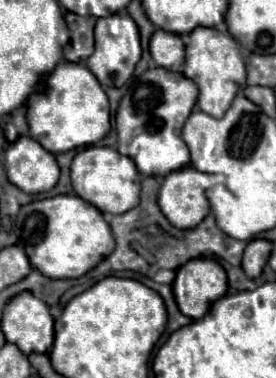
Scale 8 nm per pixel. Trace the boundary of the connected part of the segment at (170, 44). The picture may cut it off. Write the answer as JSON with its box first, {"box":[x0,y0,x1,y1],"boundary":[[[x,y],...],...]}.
{"box":[150,29,184,71],"boundary":[[[156,29],[150,39],[150,55],[158,67],[172,71],[184,69],[184,43],[174,33]]]}

